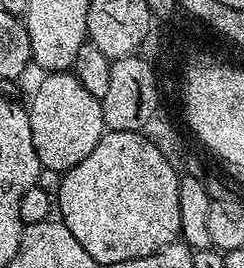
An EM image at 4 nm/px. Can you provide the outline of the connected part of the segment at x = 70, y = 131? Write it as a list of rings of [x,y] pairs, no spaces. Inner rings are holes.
[[[48,72],[43,77],[32,94],[32,103],[26,106],[30,136],[34,136],[34,152],[38,152],[41,167],[45,171],[63,172],[74,168],[74,164],[82,164],[94,152],[94,144],[106,132],[104,117],[100,99],[82,88],[75,73]]]

